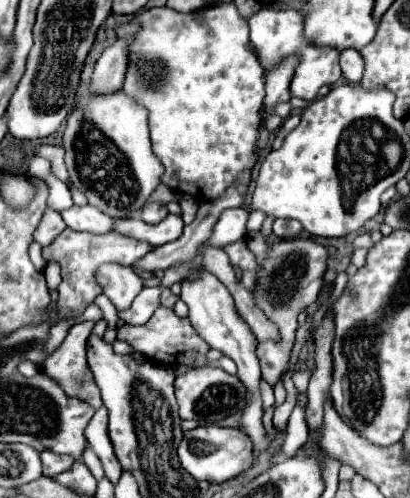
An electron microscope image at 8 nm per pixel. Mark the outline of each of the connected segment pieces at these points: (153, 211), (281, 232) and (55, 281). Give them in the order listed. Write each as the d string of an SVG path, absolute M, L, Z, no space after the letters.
M153 202L153 204L147 204L147 206L143 208L141 220L147 222L147 224L159 224L167 214L169 214L169 212L167 212L167 208L165 208L163 204Z
M279 218L273 224L273 232L277 238L295 238L295 236L301 236L303 226L299 226L299 222L295 222L295 220Z
M55 262L45 266L45 276L47 276L47 286L49 290L57 290L59 282L61 282L61 274L59 274L59 266Z

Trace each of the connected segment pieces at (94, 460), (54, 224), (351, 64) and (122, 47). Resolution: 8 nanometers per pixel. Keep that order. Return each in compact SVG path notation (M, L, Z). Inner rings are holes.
M89 447L84 450L82 460L97 480L105 476L100 459Z
M47 208L39 226L37 226L37 230L33 232L33 240L39 242L41 246L49 246L55 240L55 236L61 234L65 228L67 228L67 224L63 222L61 214L53 208Z
M343 50L341 52L341 70L343 70L343 78L351 84L361 82L363 76L363 56L359 50Z
M117 40L97 60L91 78L91 90L107 92L123 88L127 66L129 66L129 40Z

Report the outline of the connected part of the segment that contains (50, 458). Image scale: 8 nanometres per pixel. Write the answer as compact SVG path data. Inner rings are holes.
M49 450L41 452L41 462L43 462L43 476L55 476L55 474L61 474L63 470L69 470L69 466L73 466L73 458L71 456L59 456L59 454L53 454Z

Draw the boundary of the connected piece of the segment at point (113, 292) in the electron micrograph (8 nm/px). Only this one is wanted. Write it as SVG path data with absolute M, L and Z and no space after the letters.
M101 264L95 280L117 310L127 310L135 296L143 290L143 280L133 272L131 266Z

